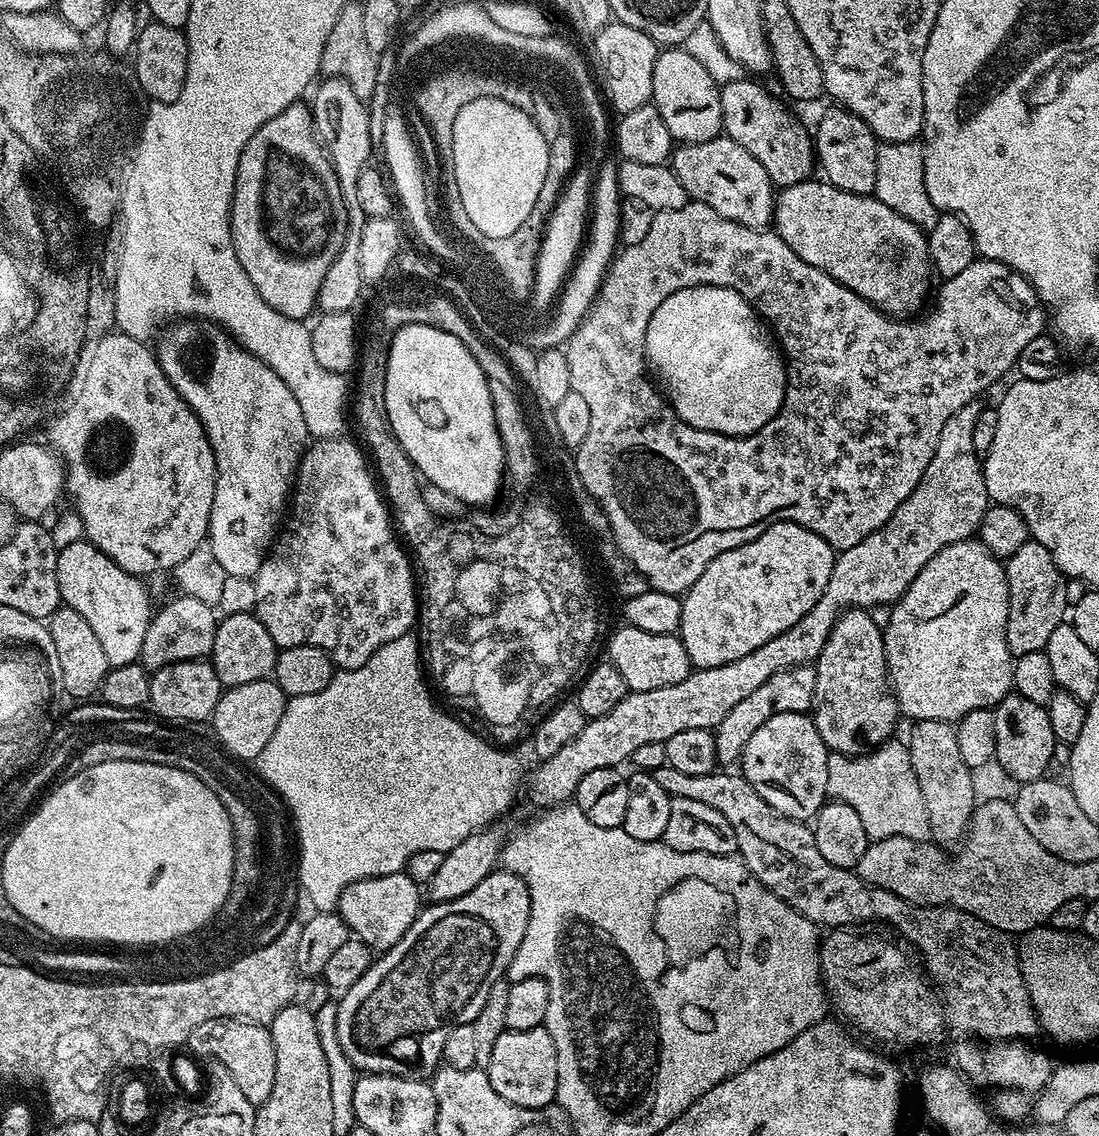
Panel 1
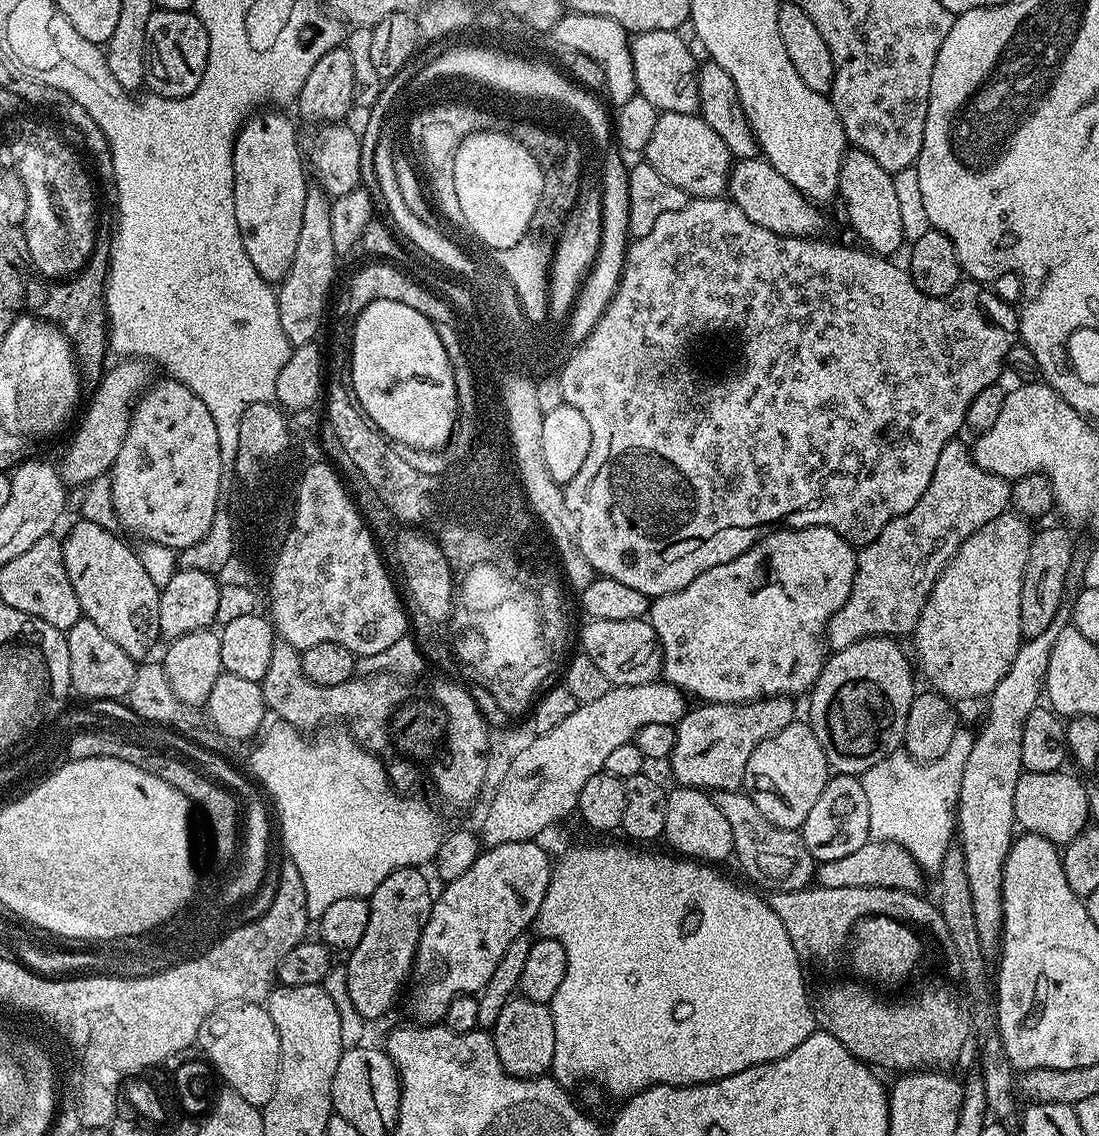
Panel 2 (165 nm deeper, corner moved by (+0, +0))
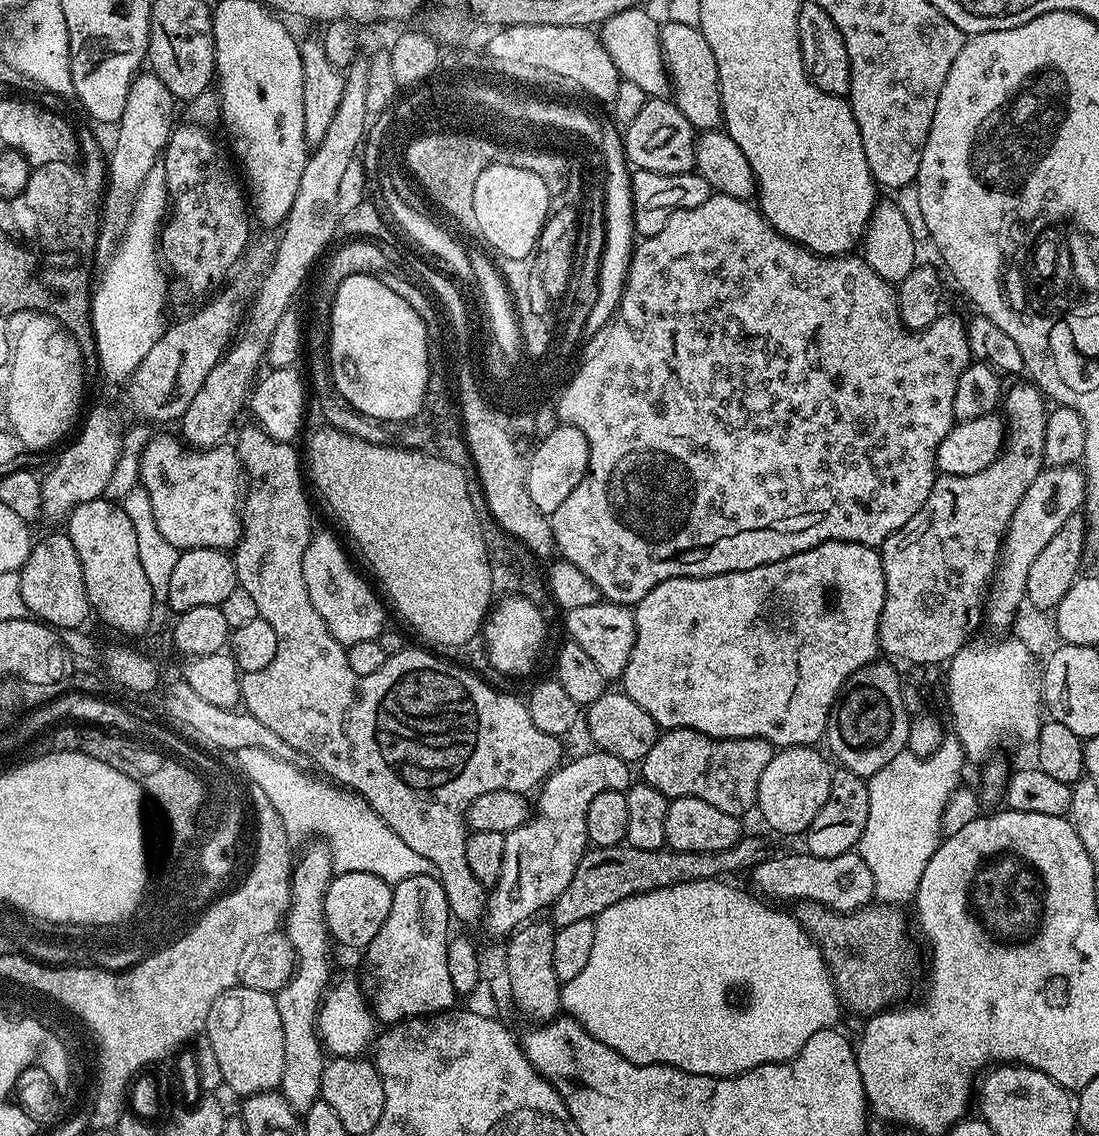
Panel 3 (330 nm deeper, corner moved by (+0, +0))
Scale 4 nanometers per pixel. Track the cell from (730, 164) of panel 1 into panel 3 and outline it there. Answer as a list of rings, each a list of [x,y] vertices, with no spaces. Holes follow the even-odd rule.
[[[649,98],[638,118],[623,129],[624,159],[635,170],[650,170],[654,174],[686,174],[696,166],[697,129],[668,98]]]

